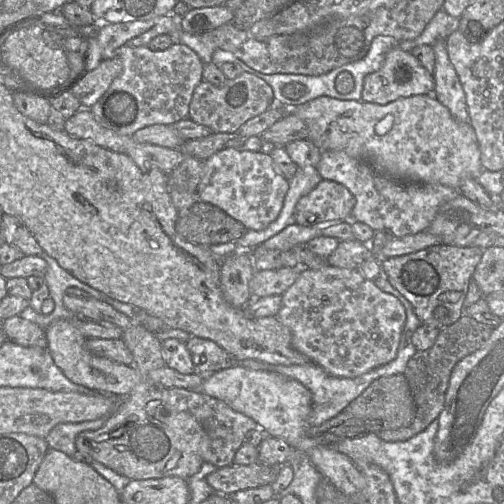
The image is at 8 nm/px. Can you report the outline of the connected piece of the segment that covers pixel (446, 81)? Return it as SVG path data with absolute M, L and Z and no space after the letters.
M438 39L432 45L435 53L433 96L444 105L458 121L468 123L466 97L459 77L448 57L446 40Z

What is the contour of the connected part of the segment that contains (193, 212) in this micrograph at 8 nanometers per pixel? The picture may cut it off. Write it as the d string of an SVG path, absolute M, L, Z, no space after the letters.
M197 201L178 214L176 231L185 240L203 247L235 242L246 227L219 207Z

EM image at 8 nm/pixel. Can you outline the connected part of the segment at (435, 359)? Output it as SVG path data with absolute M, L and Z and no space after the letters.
M466 313L453 324L439 330L434 344L426 350L416 351L407 361L403 375L407 379L415 403L413 422L405 428L384 430L375 434L386 442L406 441L419 434L438 418L441 413L449 379L455 365L464 357L483 348L493 331L493 327L480 323Z

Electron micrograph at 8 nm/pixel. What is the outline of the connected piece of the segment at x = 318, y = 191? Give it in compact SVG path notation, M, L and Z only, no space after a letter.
M321 180L295 207L296 224L306 227L350 221L355 198L338 182Z

